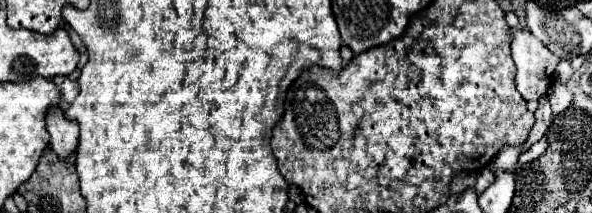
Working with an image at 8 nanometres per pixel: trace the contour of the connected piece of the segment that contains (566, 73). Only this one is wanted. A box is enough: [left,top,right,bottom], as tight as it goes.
[555,60,575,84]

